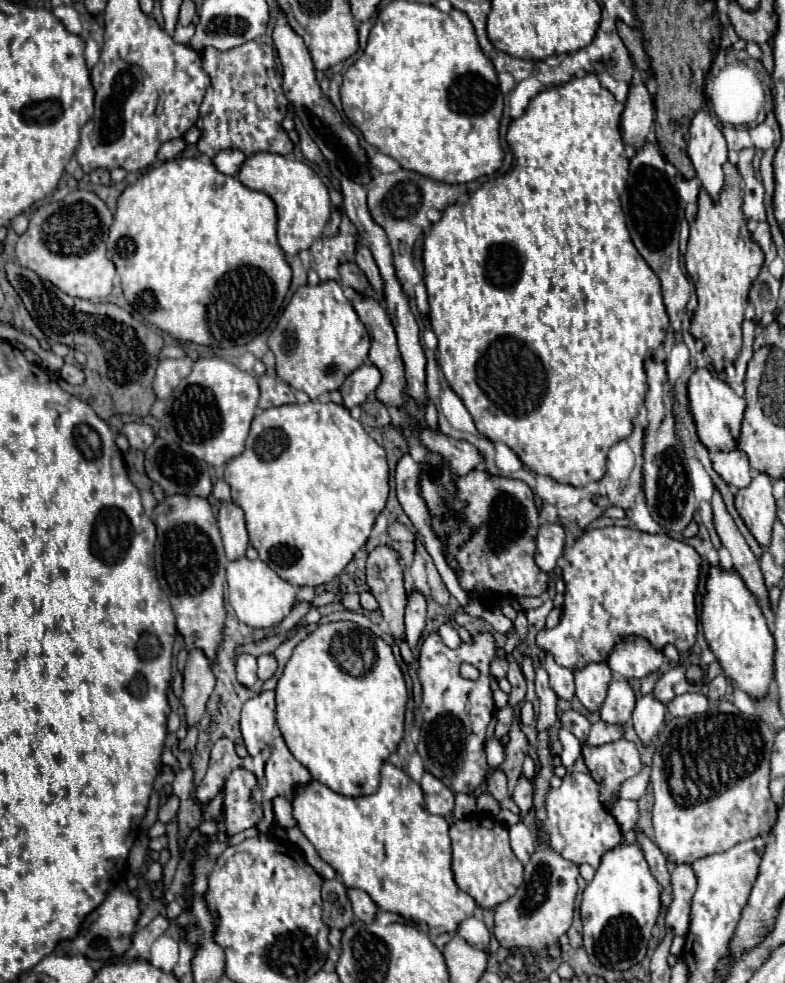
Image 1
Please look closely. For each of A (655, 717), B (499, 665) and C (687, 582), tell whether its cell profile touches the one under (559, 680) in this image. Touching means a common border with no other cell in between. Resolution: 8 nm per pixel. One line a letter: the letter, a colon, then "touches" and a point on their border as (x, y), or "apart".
A: apart
B: apart
C: touches (557, 662)

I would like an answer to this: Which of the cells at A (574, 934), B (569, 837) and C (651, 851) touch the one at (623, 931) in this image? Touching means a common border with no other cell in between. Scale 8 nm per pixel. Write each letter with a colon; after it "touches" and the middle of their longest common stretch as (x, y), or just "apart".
A: touches (581, 927)
B: touches (605, 852)
C: touches (651, 873)

